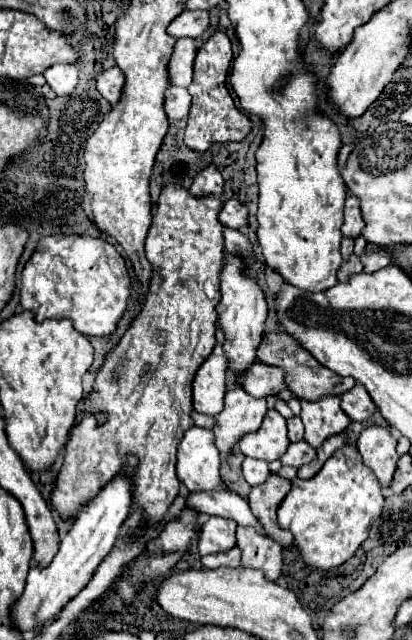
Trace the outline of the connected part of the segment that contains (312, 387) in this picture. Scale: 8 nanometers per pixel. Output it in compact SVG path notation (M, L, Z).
M275 328L273 332L263 336L263 342L257 350L257 360L271 364L271 366L279 366L283 368L285 374L285 382L289 386L289 390L293 390L297 394L297 398L305 398L305 400L319 400L323 396L341 396L343 392L351 390L355 386L353 378L343 378L331 370L327 370L325 366L319 366L319 362L315 362L315 358L311 354L307 354L307 350L303 350L287 332L283 332L281 328Z

